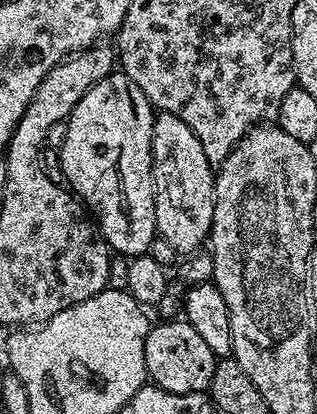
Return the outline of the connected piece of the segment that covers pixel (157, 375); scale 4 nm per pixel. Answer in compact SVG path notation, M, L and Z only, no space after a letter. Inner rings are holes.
M184 318L169 320L166 324L154 323L145 339L145 371L148 379L156 387L167 390L171 394L208 393L209 383L217 369L217 361L218 357L213 355L211 346L207 346L207 342L203 342L203 338L195 331L195 326L191 326Z

